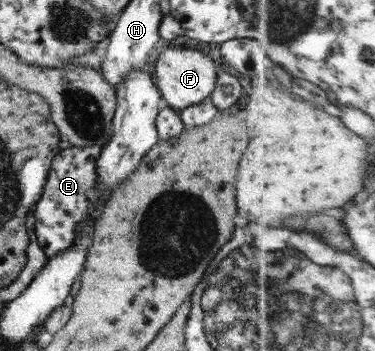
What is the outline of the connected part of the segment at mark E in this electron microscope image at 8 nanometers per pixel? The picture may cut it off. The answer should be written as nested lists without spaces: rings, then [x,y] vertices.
[[[71,146],[59,150],[52,159],[42,193],[32,206],[33,233],[46,260],[65,252],[72,245],[78,223],[90,219],[86,213],[92,209],[92,205],[96,205],[96,208],[101,206],[98,200],[100,191],[95,180],[95,162],[100,152],[98,146]]]

